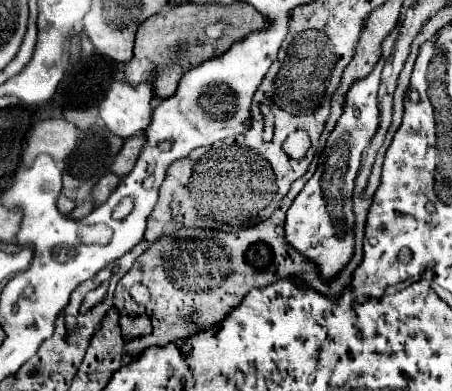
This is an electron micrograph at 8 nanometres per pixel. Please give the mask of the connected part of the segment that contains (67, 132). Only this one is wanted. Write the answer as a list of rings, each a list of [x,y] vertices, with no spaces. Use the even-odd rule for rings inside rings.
[[[46,119],[34,125],[28,145],[22,153],[22,167],[30,167],[40,153],[48,153],[54,161],[64,161],[74,149],[78,129],[66,119]]]

